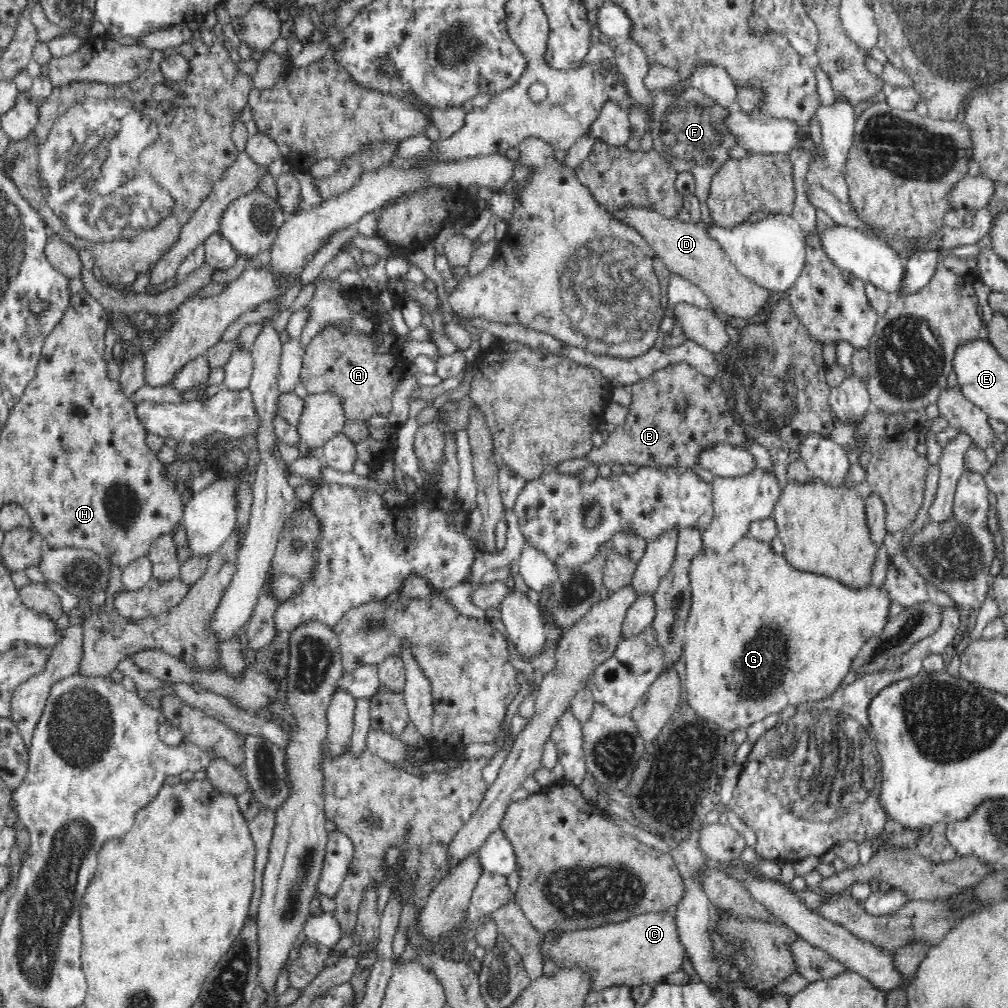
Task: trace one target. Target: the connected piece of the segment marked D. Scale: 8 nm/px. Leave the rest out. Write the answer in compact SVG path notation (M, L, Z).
M634 203L608 211L611 218L633 228L648 242L654 249L654 256L665 268L698 285L709 297L708 303L718 311L733 318L754 317L763 311L763 306L767 304L767 298L772 292L740 274L726 251L704 232L700 223L691 220L682 222L678 217L667 217L650 207Z

